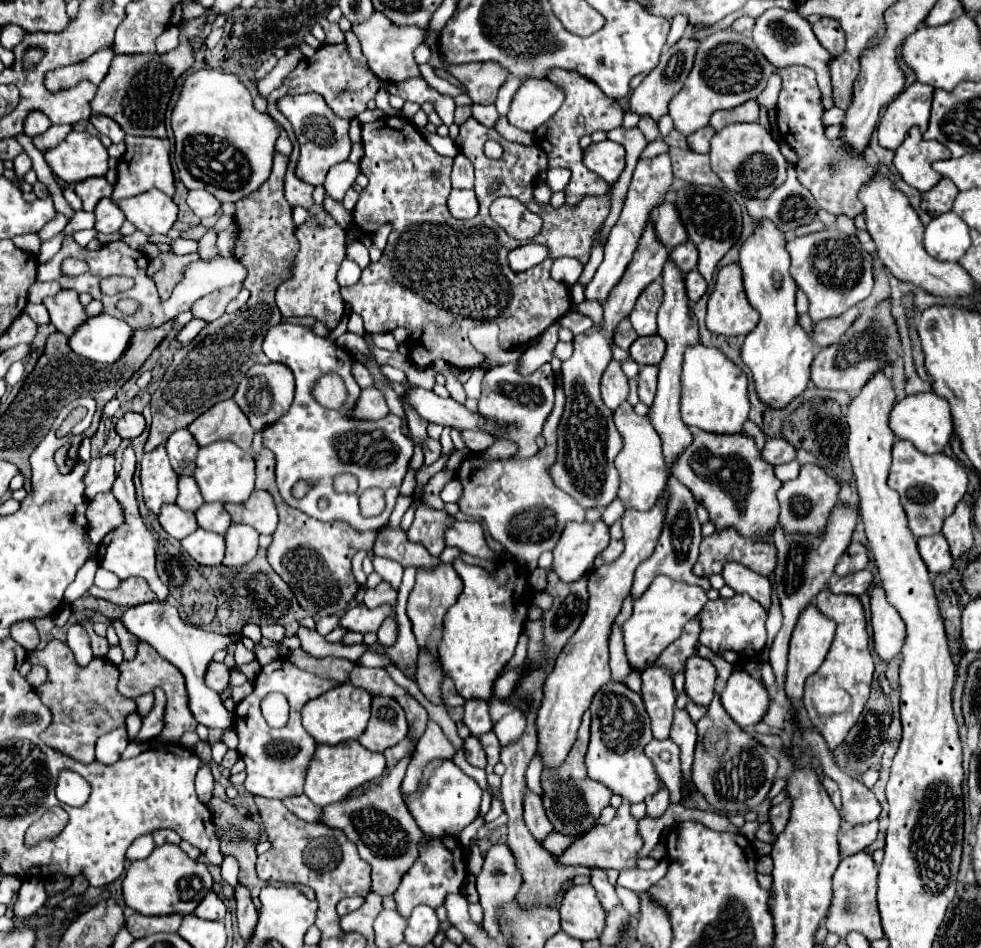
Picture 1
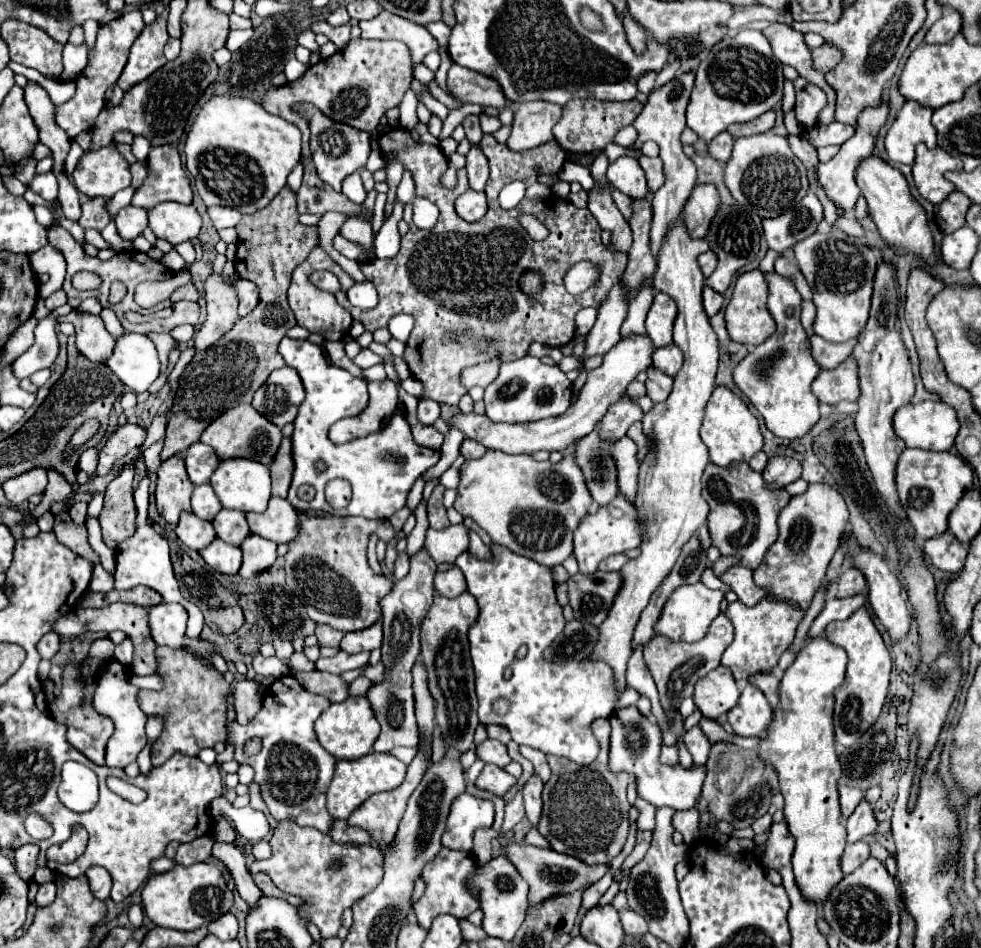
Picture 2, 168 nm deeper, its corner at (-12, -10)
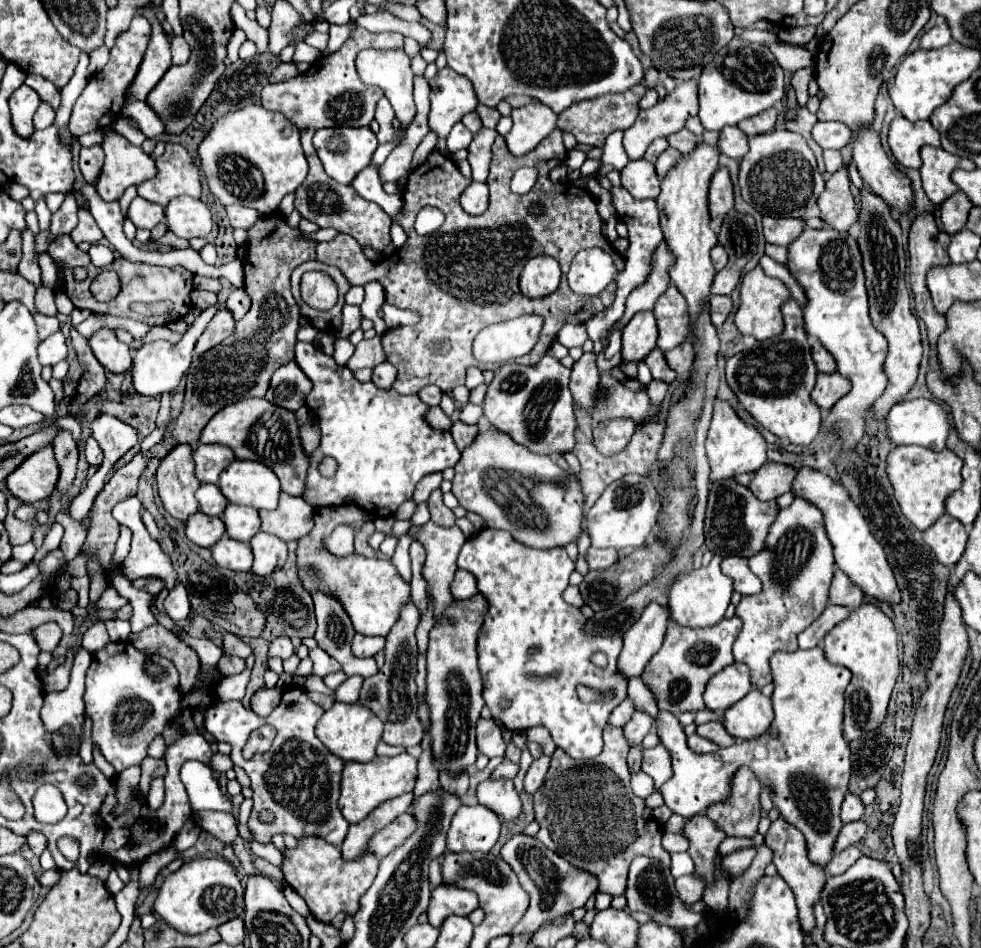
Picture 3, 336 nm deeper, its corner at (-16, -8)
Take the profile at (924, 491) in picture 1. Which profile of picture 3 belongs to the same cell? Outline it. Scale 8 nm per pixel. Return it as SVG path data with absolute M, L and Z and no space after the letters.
M896 446L888 454L888 478L894 486L896 500L902 508L902 514L920 530L928 530L946 510L948 494L960 490L962 486L962 460L948 448L932 452L922 446Z

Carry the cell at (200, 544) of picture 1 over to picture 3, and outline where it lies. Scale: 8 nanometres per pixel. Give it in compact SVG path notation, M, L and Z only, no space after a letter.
M222 536L212 546L212 558L216 560L218 566L228 568L228 570L236 570L236 572L248 572L252 566L250 544L236 542L228 536Z

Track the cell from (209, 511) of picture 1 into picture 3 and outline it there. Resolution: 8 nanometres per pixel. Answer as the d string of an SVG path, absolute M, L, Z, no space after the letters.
M230 504L224 514L222 520L226 524L226 534L238 542L250 542L252 536L260 530L260 518L258 512L248 508L248 506L236 506Z

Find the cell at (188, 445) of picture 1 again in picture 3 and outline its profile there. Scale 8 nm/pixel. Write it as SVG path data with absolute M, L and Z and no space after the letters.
M198 444L192 452L196 462L196 478L200 482L218 484L220 472L234 460L232 450L220 444Z

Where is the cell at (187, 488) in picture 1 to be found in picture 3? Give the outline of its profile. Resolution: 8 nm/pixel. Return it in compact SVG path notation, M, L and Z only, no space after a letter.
M202 484L196 492L196 498L200 502L200 512L208 516L222 516L224 508L228 506L228 500L222 496L220 488L216 484Z

